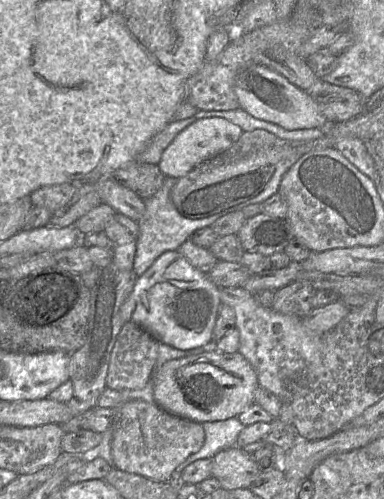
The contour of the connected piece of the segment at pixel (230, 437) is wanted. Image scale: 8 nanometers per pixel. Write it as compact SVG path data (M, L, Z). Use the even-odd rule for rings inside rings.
M238 417L201 424L205 433L203 446L176 467L169 481L181 480L182 472L190 463L199 459L212 459L219 451L235 447L238 436L245 427Z

